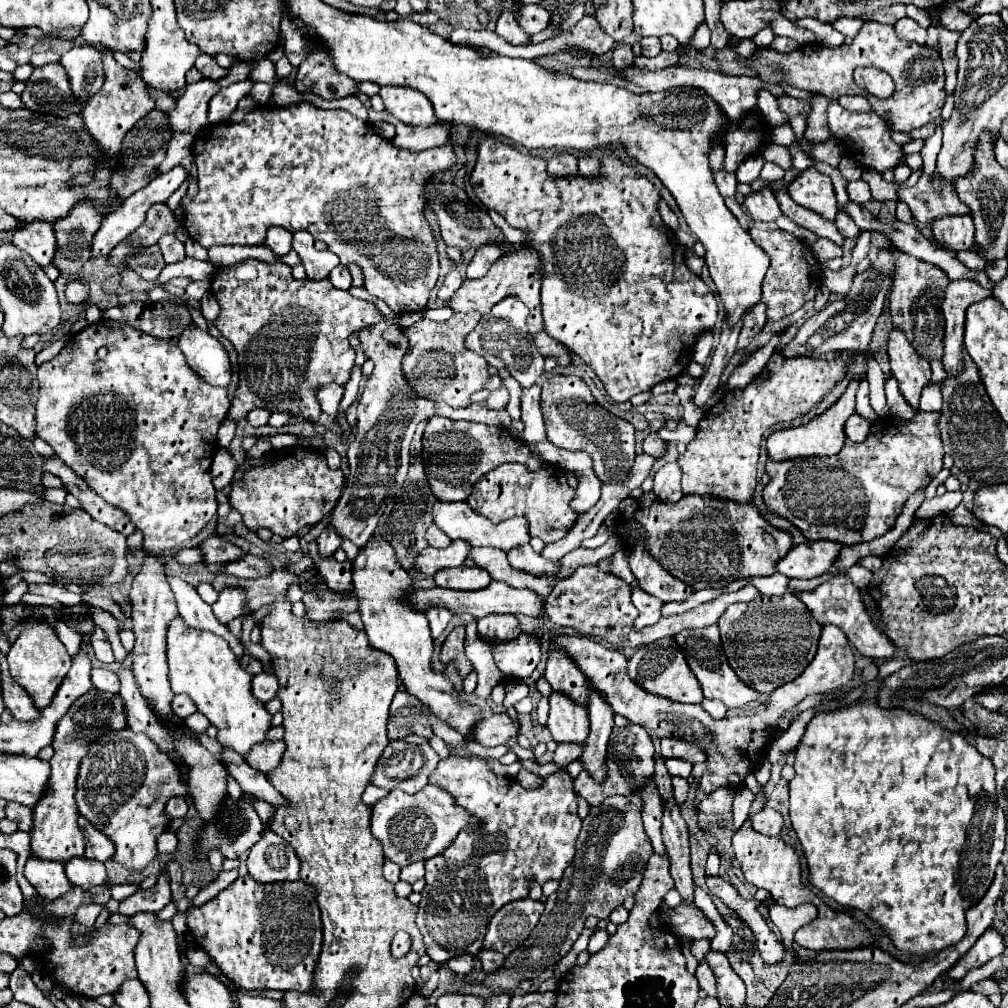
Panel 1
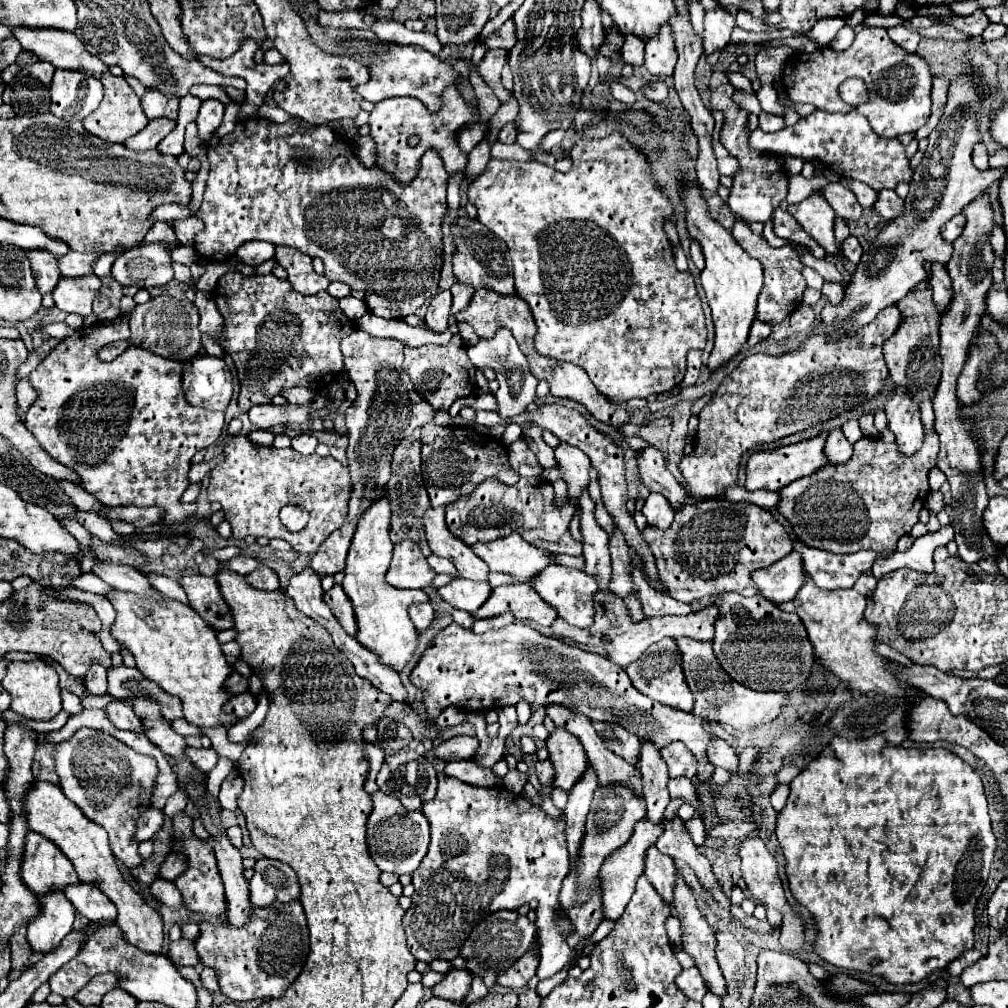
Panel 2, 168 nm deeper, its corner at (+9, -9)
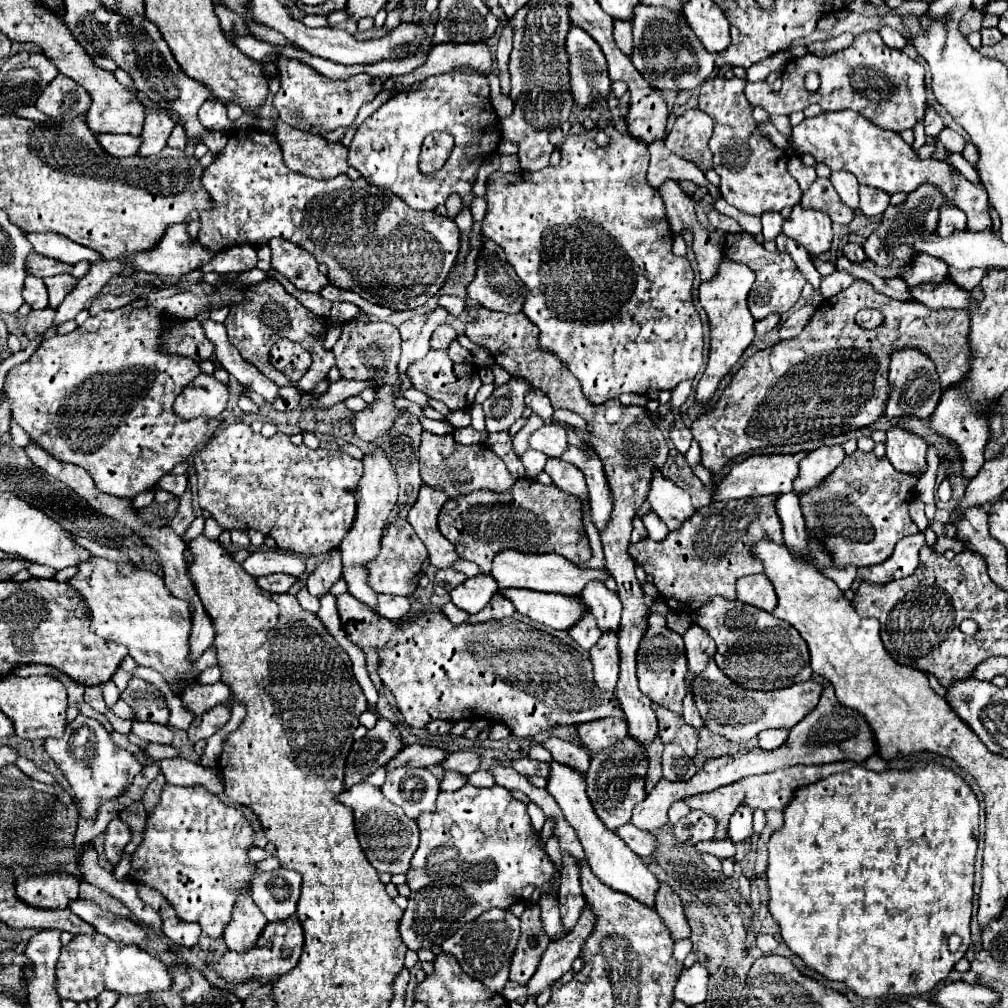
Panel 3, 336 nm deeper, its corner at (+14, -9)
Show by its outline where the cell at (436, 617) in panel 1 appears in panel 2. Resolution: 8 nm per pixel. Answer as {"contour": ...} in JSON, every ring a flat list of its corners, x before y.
{"contour":[[415,603,413,607,409,607,409,617,411,617,413,625,417,627,417,631,427,629,433,621,433,615,435,615,435,611,433,611,431,603]]}

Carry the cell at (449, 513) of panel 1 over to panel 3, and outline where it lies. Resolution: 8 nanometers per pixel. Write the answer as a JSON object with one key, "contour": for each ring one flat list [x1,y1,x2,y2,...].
{"contour":[[500,551,492,561,490,575,498,581,498,587,520,587,520,589,532,589,532,591,552,591,552,593,564,593,564,595,578,595,584,585,592,579,604,581,608,577,606,571,598,569,578,569,574,563,564,559,556,553,520,553,520,551]]}

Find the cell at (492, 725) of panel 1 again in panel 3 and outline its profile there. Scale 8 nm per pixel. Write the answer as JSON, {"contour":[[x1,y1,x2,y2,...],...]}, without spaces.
{"contour":[[408,745,404,747,394,759,388,761,388,769,392,767,400,767,400,765,414,765,414,767,430,767,430,765,438,765,448,757,448,751,438,749,438,747,430,747,430,745]]}

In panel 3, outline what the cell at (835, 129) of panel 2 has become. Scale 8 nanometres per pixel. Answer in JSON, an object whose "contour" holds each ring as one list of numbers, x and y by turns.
{"contour":[[826,111,814,119,804,119,802,123,792,127,792,133,788,137,788,151,790,155,810,153,816,159,816,163,824,163,832,171,850,171,860,185,882,189,888,195,896,191,910,193,920,183,930,179,934,185,942,189,946,199,950,199,958,209,962,209,968,215,968,231,986,231,988,227,992,227,988,215,988,195,984,191,984,185,974,185,966,181,962,175,954,179,952,169,948,165,940,161,920,159,916,151,898,133,876,127,872,121,858,115,856,111]]}

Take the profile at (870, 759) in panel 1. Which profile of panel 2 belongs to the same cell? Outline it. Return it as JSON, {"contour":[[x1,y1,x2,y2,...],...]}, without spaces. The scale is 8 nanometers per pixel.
{"contour":[[833,737,829,747,825,747,823,753,815,757,807,765,807,769,793,779,787,805,777,817,775,835,785,855,785,873,787,873,789,889,795,901,807,907,811,917,815,919,817,937,813,943,813,951,823,961,841,969,873,973,891,985,913,985,927,979,935,971,947,969,947,965,955,961,965,949,973,947,975,903,985,887,997,841,991,831,987,799,983,793,983,783,979,775,951,751,945,751,945,749,907,751,901,747,889,747,881,737,857,739,857,741]]}

